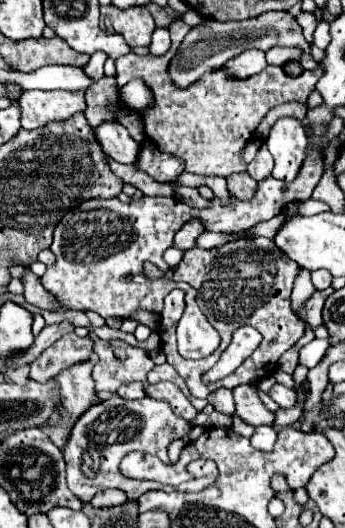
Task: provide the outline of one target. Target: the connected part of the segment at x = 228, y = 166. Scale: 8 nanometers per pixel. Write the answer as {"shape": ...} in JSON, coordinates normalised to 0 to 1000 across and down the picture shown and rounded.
{"shape":[[[510,36],[487,51],[499,66],[499,89],[475,108],[441,104],[406,108],[383,97],[371,104],[342,108],[336,112],[342,169],[354,169],[383,150],[412,150],[423,157],[423,165],[446,180],[446,195],[406,210],[423,259],[446,267],[446,275],[464,286],[533,301],[539,324],[632,335],[661,335],[667,328],[707,328],[713,309],[701,305],[701,286],[713,271],[736,259],[736,248],[748,244],[765,218],[812,195],[835,191],[887,195],[893,180],[916,169],[916,157],[933,146],[933,123],[916,123],[916,131],[881,134],[864,146],[841,146],[812,127],[777,123],[759,138],[719,150],[678,150],[649,131],[632,131],[586,142],[551,165],[522,169],[493,150],[487,123],[522,89],[522,78],[539,70],[551,55],[557,51],[539,47],[528,36]]]}

